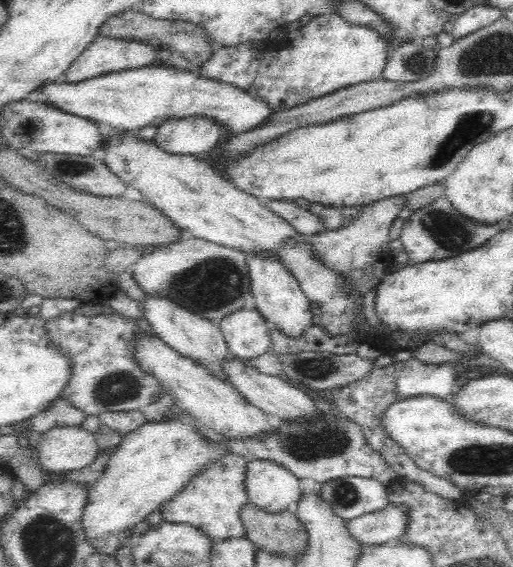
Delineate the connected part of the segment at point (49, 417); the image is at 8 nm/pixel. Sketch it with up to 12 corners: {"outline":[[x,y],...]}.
{"outline":[[58,397],[32,417],[32,430],[81,426],[85,412]]}

